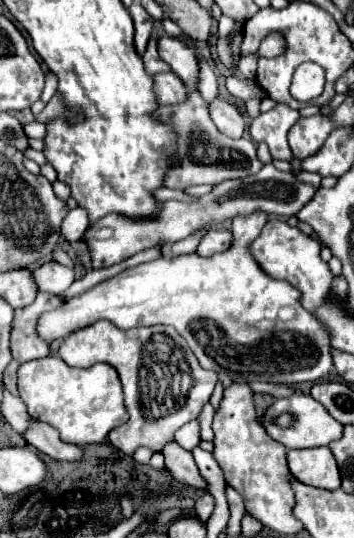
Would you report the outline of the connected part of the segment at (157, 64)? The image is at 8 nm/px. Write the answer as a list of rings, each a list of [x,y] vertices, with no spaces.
[[[151,37],[147,51],[143,55],[143,63],[145,63],[145,71],[149,75],[159,75],[159,73],[167,73],[169,65],[157,55],[157,37]]]

